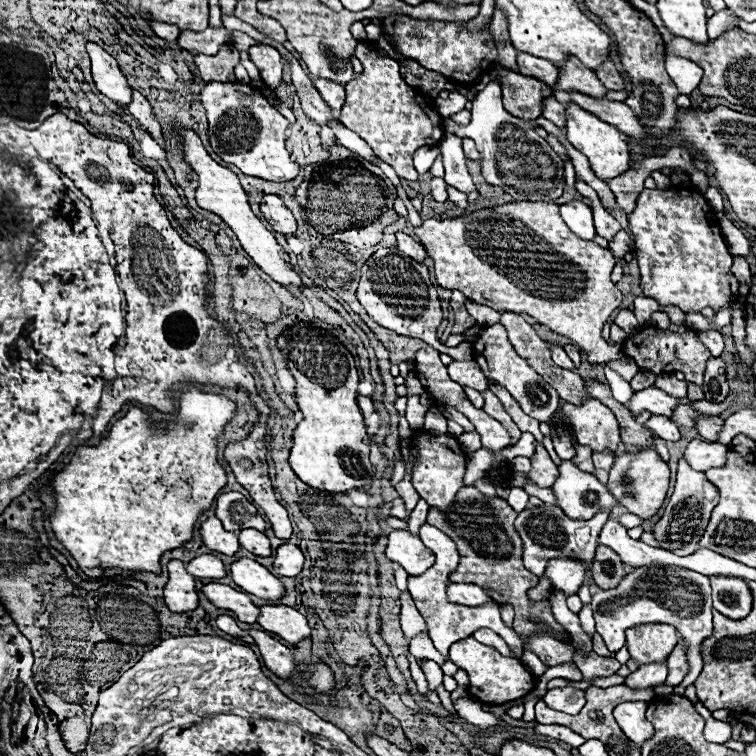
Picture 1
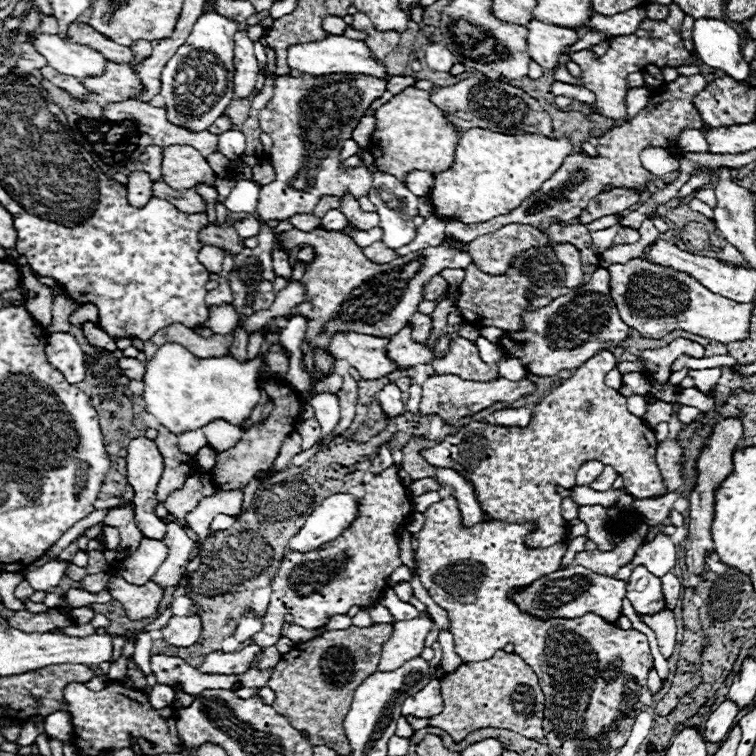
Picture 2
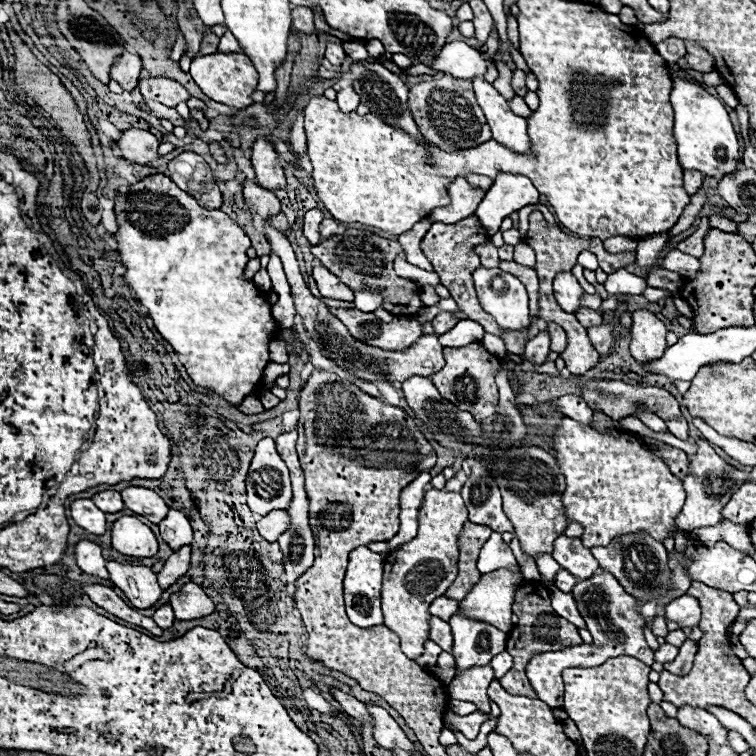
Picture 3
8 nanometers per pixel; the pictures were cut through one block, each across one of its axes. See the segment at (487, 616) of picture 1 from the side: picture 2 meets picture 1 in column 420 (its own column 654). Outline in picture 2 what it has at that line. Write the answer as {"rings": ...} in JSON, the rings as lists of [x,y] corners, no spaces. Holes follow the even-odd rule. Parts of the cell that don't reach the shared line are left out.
{"rings":[[[634,567],[628,578],[628,584],[630,584],[628,600],[638,616],[658,614],[666,608],[662,582],[658,576],[650,574],[646,568]]]}

